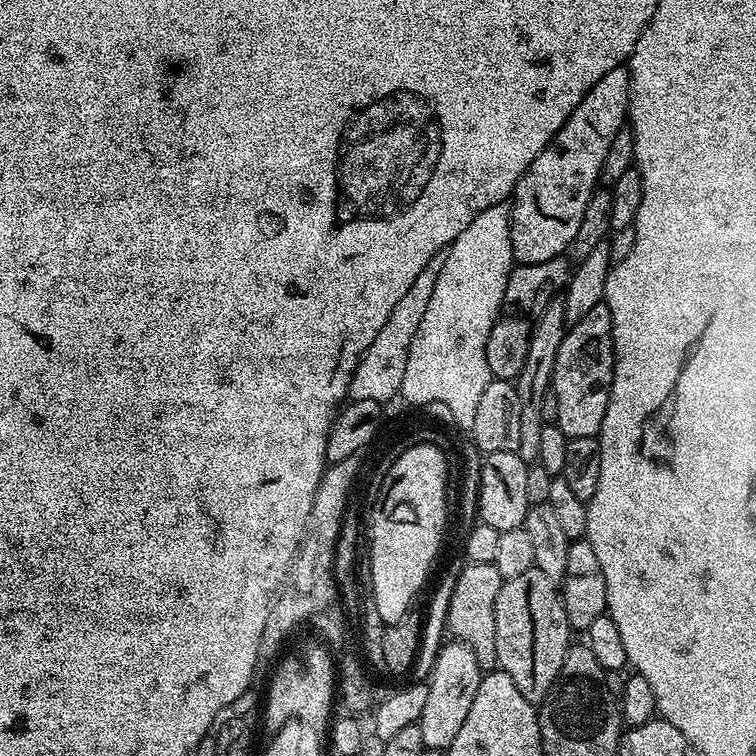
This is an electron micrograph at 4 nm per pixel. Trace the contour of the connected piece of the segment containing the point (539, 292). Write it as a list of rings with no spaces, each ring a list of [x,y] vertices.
[[[564,256],[513,267],[506,282],[504,300],[500,304],[500,315],[490,330],[490,338],[486,338],[486,366],[490,366],[495,379],[515,381],[526,363],[526,352],[530,350],[533,320],[542,314],[542,310],[546,310],[551,300],[557,299],[558,293],[567,285],[569,275],[570,264]]]

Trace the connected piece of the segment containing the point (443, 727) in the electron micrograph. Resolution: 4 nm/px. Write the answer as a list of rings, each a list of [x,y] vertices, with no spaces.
[[[459,642],[451,643],[445,643],[441,647],[432,673],[426,680],[426,706],[422,709],[419,723],[425,748],[447,750],[450,742],[454,742],[454,737],[458,735],[466,714],[470,714],[470,702],[474,702],[474,694],[478,694],[482,669],[478,658],[474,658],[474,650]]]

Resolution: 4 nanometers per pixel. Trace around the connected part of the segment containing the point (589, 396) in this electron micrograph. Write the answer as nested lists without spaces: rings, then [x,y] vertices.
[[[602,303],[593,306],[565,331],[562,346],[558,346],[558,358],[554,362],[551,389],[558,400],[555,425],[569,440],[599,437],[602,418],[606,418],[606,406],[612,393],[612,367],[615,365],[612,319],[610,310]]]

